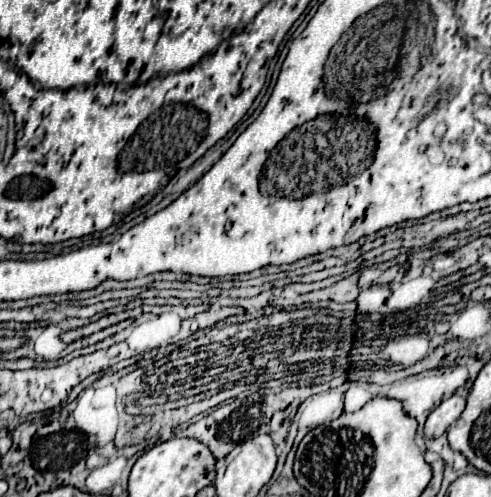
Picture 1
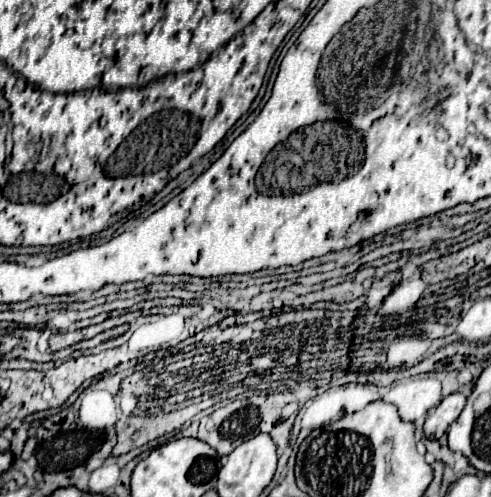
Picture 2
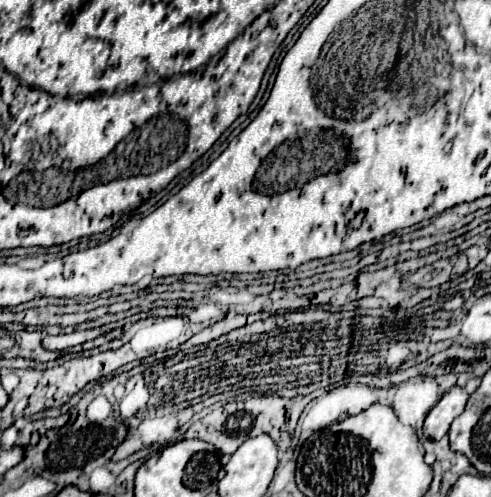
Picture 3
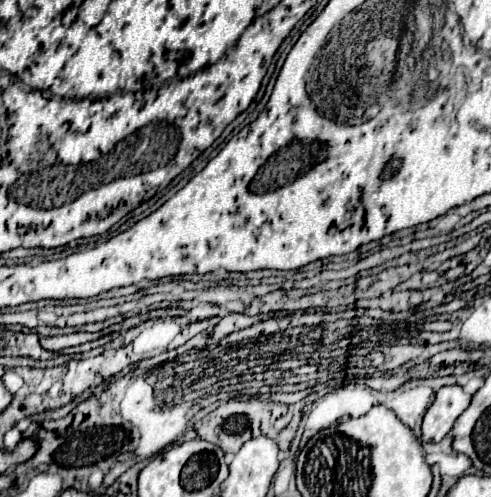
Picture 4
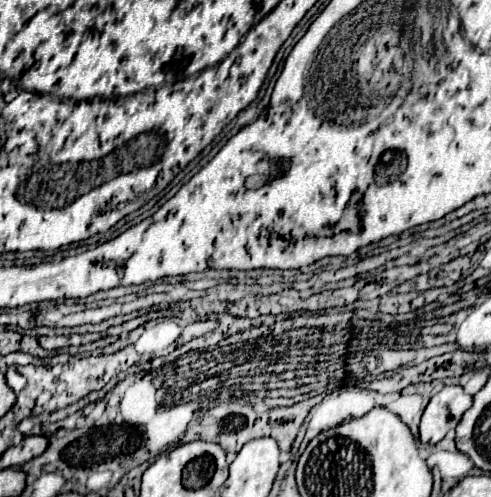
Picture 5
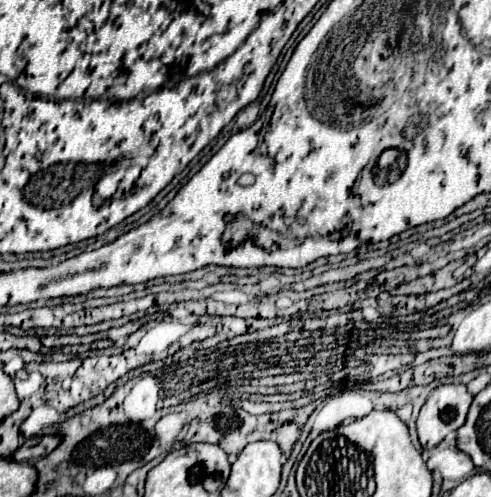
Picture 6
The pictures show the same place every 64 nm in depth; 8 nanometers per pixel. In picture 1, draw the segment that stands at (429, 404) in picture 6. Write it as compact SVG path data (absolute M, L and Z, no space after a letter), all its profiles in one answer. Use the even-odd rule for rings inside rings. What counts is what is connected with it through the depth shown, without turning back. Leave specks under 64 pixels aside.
M458 394L442 400L442 404L430 412L430 416L424 424L424 436L426 438L442 436L450 428L450 424L462 414L464 406L466 406L466 400Z

